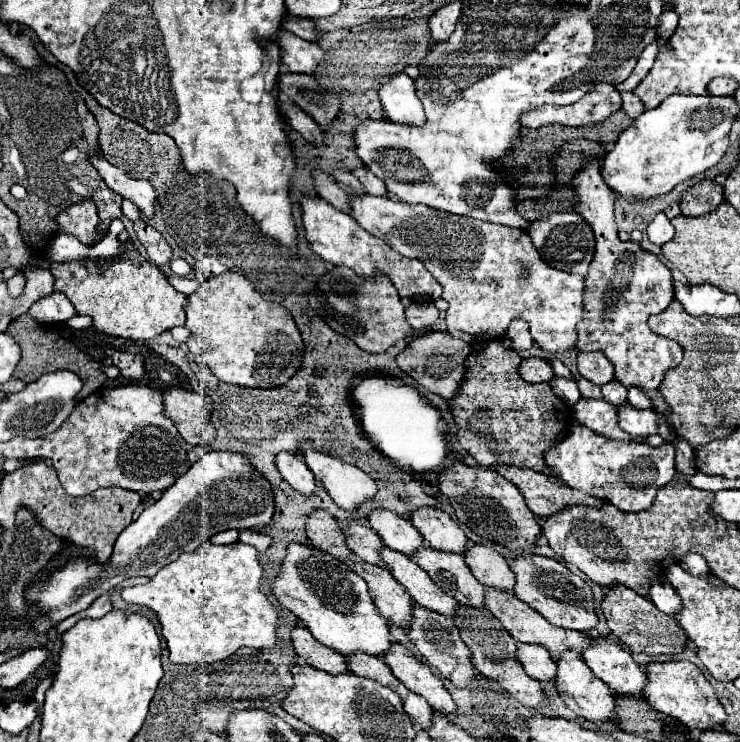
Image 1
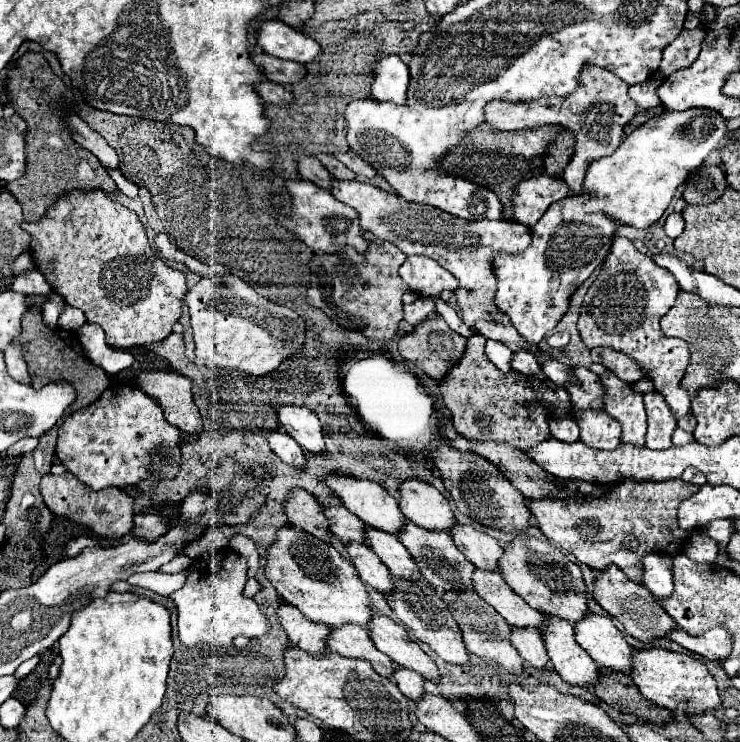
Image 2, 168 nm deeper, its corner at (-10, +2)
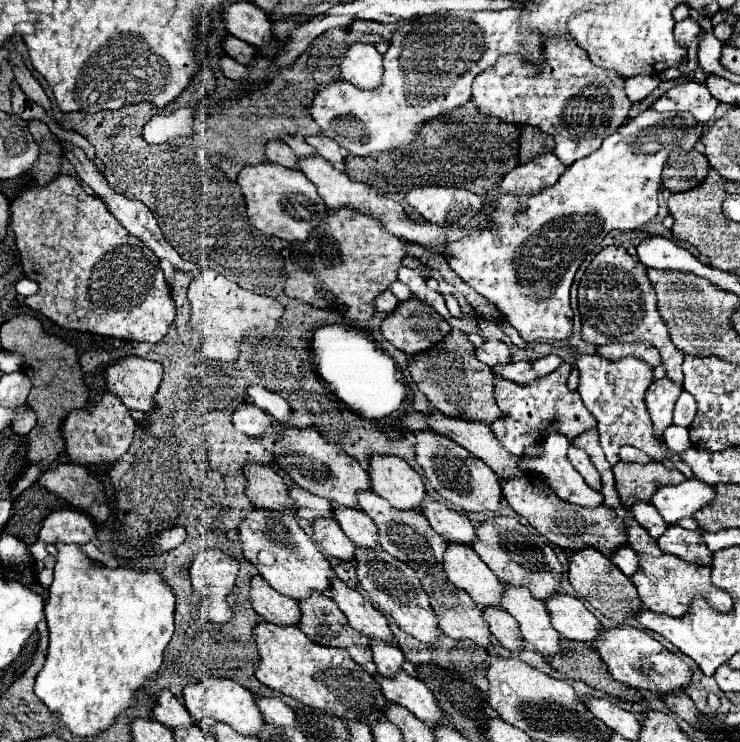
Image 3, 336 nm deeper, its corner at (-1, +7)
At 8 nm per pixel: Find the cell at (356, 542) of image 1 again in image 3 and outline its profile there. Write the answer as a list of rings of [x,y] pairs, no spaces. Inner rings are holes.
[[[289,487],[289,497],[295,501],[295,515],[303,519],[317,519],[317,517],[331,517],[331,503],[323,497],[317,497],[301,487]]]

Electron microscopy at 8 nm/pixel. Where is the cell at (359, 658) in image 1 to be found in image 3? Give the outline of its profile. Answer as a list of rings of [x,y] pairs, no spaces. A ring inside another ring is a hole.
[[[313,593],[309,595],[309,599],[301,599],[299,601],[299,609],[301,609],[301,619],[299,619],[299,629],[313,639],[313,643],[321,643],[327,647],[341,647],[347,649],[349,655],[353,657],[353,661],[365,669],[371,669],[373,659],[371,659],[371,645],[369,645],[369,637],[357,633],[345,619],[345,615],[341,613],[341,609],[335,605],[335,601],[327,595],[321,593]]]

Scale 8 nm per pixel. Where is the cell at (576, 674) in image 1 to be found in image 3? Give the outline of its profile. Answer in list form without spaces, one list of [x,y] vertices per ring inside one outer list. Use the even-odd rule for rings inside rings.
[[[503,585],[501,609],[513,615],[519,623],[523,639],[531,643],[541,655],[561,655],[559,633],[551,627],[545,605],[537,601],[529,589],[517,585]]]

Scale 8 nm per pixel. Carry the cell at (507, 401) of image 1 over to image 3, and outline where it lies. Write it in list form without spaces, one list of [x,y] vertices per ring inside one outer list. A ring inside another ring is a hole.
[[[451,329],[449,335],[433,347],[435,349],[425,349],[407,361],[415,385],[429,403],[455,419],[471,419],[487,425],[501,419],[501,411],[493,399],[493,371],[489,365],[475,359],[475,347],[469,343],[467,335],[459,329]]]

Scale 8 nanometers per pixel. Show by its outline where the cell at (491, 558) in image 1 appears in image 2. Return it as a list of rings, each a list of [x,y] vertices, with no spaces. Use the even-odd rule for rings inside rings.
[[[456,524],[450,530],[454,544],[460,548],[462,554],[480,570],[498,572],[498,560],[502,556],[502,546],[488,534],[474,530],[472,526],[460,526]]]

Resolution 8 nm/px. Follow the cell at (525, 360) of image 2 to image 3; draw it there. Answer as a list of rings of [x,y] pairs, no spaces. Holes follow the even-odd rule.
[[[485,341],[481,347],[475,349],[475,357],[485,363],[485,365],[497,365],[497,363],[509,363],[511,361],[511,353],[509,353],[509,345],[501,343],[501,341]]]

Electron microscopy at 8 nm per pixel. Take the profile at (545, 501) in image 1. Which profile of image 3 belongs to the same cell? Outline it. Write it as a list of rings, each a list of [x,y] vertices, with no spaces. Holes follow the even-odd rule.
[[[431,411],[427,415],[427,425],[433,431],[463,445],[467,451],[471,451],[475,457],[487,463],[501,479],[513,479],[525,475],[517,465],[519,459],[509,455],[505,447],[501,447],[499,439],[493,435],[489,425],[465,419],[453,419],[441,411]]]

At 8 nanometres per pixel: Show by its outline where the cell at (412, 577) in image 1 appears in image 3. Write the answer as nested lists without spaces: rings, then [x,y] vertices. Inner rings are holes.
[[[331,503],[331,507],[333,507],[333,519],[341,525],[345,535],[357,547],[381,549],[381,545],[377,541],[377,527],[373,521],[369,521],[365,511],[357,509],[357,507],[341,507],[337,503]]]

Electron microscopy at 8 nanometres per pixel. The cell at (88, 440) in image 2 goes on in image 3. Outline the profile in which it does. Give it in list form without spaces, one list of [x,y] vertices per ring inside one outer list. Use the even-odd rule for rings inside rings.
[[[105,393],[101,401],[97,401],[91,409],[77,409],[69,413],[69,417],[63,423],[61,435],[65,439],[65,447],[71,461],[79,465],[91,465],[91,463],[113,463],[115,459],[119,459],[129,449],[135,429],[137,423],[133,421],[123,401],[111,393]]]

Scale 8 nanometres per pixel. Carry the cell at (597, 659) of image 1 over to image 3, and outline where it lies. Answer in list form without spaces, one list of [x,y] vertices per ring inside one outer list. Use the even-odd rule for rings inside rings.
[[[563,591],[551,595],[551,599],[545,601],[545,609],[549,611],[553,629],[565,639],[593,643],[601,631],[601,623],[583,605],[583,601]]]

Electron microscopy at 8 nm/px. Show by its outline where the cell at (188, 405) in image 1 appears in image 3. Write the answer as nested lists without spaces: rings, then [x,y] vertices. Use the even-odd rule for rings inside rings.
[[[125,355],[105,373],[105,389],[125,403],[131,411],[147,413],[153,409],[153,397],[163,379],[163,365],[145,361],[137,355]]]

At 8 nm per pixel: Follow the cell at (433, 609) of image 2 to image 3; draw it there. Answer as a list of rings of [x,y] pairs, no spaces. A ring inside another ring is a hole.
[[[363,547],[355,549],[355,575],[359,585],[367,591],[373,603],[385,613],[389,613],[401,631],[423,643],[435,643],[439,637],[437,617],[429,605],[429,597],[423,591],[423,585],[413,569],[409,569],[399,559],[393,559],[387,551],[369,551]]]

